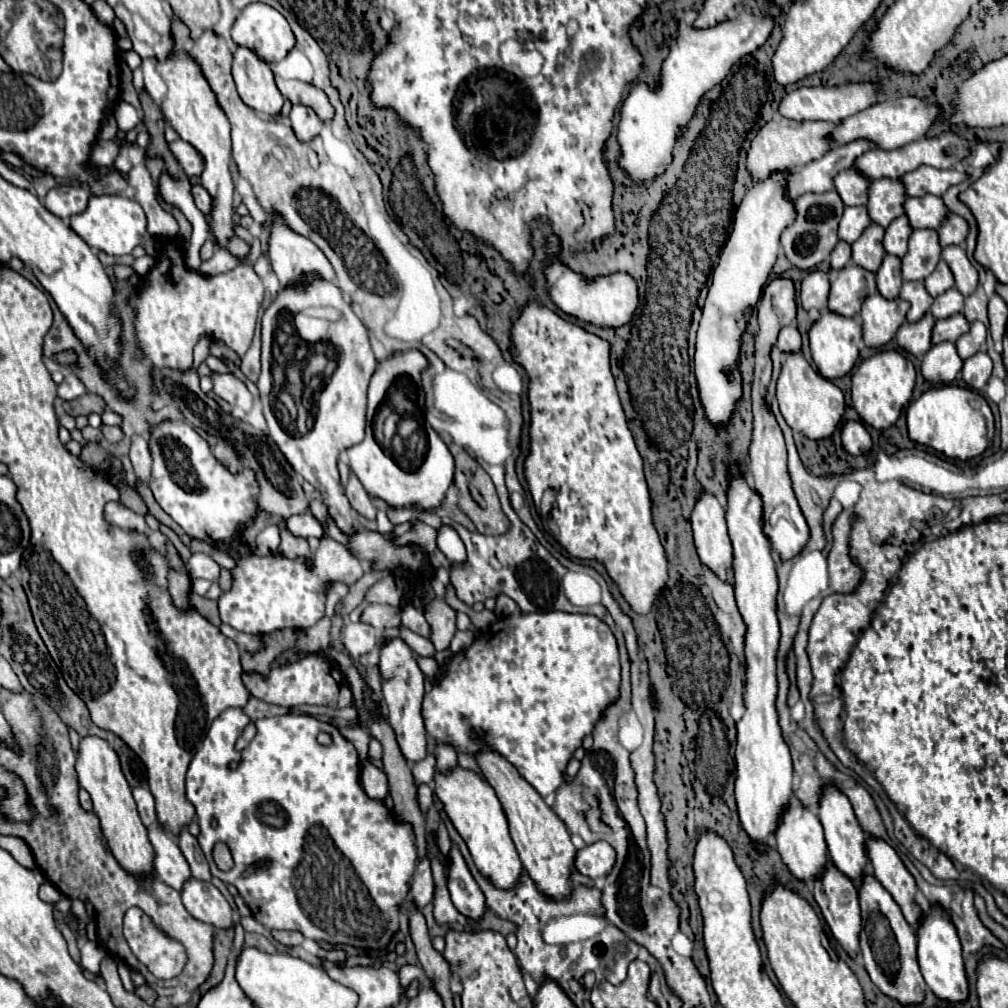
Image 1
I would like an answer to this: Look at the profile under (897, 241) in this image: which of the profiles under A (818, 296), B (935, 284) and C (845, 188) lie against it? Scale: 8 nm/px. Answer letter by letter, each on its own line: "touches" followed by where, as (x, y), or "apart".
A: apart
B: apart
C: apart

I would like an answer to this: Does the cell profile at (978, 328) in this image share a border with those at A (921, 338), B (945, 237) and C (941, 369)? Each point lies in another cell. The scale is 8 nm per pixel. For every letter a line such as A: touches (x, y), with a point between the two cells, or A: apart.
A: apart
B: apart
C: touches (957, 352)

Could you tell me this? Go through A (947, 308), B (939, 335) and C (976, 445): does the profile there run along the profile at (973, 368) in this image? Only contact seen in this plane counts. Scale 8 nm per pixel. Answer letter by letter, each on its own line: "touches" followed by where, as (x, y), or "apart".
A: apart
B: apart
C: touches (971, 388)

